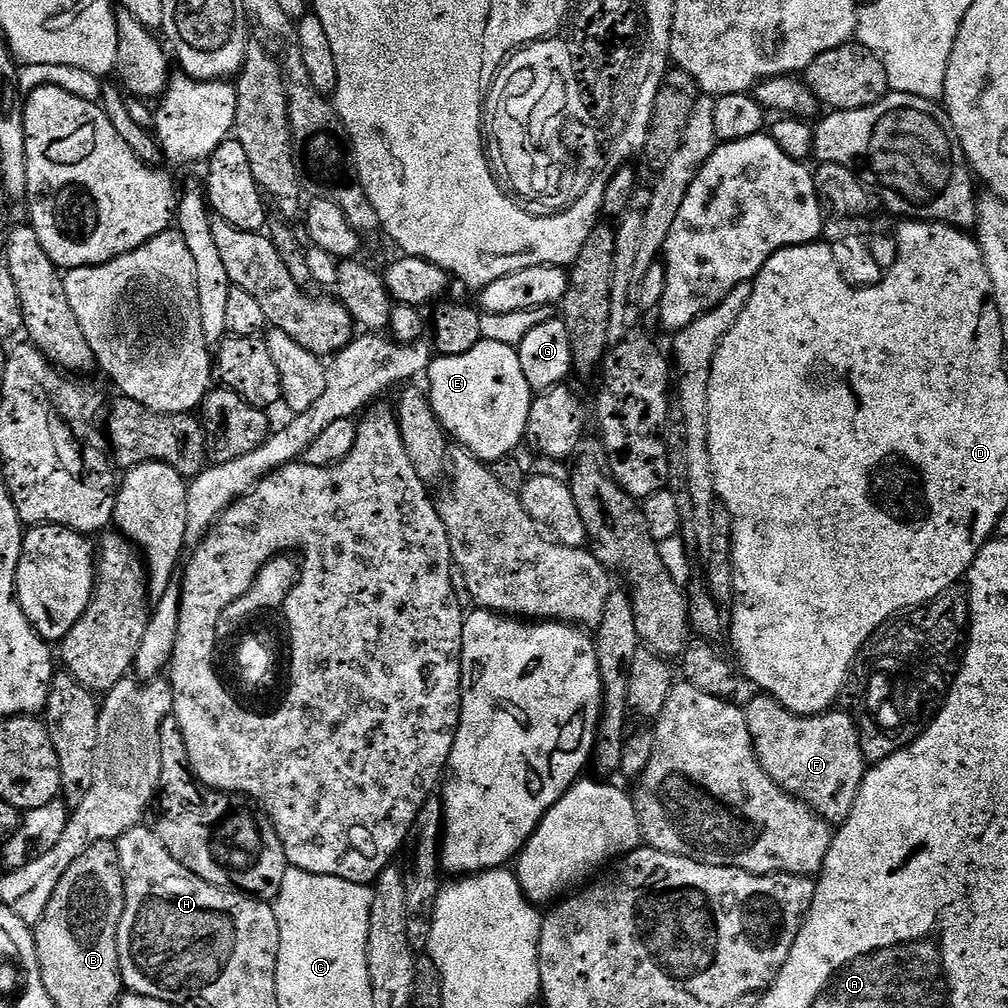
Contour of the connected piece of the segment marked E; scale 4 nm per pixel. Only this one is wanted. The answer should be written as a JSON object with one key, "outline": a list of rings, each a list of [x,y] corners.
{"outline":[[[481,339],[480,343],[461,356],[437,355],[428,366],[426,379],[426,388],[436,416],[445,429],[455,439],[457,436],[464,443],[461,445],[473,456],[485,462],[495,462],[517,451],[520,439],[525,439],[528,430],[528,415],[532,409],[534,393],[526,382],[526,374],[522,374],[520,354],[513,345]]]}

